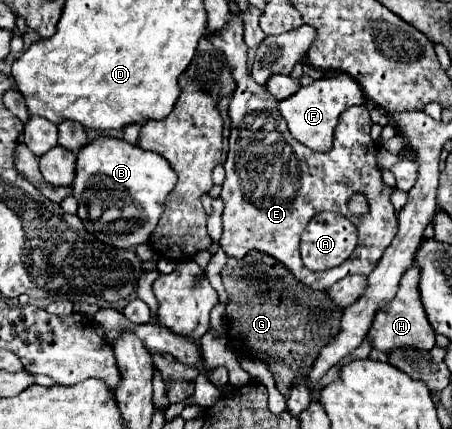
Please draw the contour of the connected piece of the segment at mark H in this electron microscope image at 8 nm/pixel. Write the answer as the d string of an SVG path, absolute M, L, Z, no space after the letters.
M415 266L411 270L407 270L405 278L401 278L395 298L387 306L377 310L373 324L367 332L367 340L375 350L385 352L385 354L391 354L399 348L417 348L417 350L427 352L435 346L435 332L433 332L429 320L425 318L425 310L423 310L419 294L417 294L417 268Z

